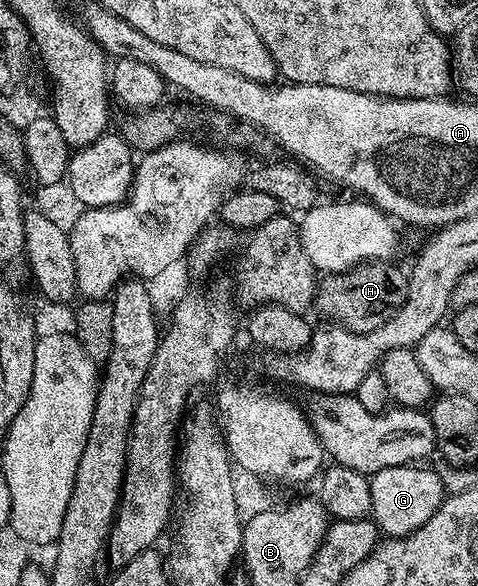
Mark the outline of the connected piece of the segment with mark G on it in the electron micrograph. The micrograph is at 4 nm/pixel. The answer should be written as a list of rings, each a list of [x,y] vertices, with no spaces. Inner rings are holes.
[[[407,465],[380,469],[369,476],[372,489],[372,518],[383,536],[399,539],[410,535],[440,509],[444,498],[443,476],[429,471],[426,465]]]

